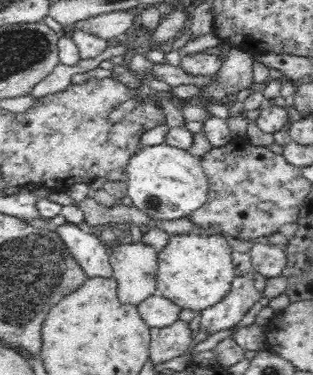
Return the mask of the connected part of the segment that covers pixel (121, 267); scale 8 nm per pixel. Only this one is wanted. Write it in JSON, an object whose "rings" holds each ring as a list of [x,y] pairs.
{"rings":[[[142,242],[120,244],[109,251],[109,264],[121,304],[138,307],[157,294],[158,254]]]}

